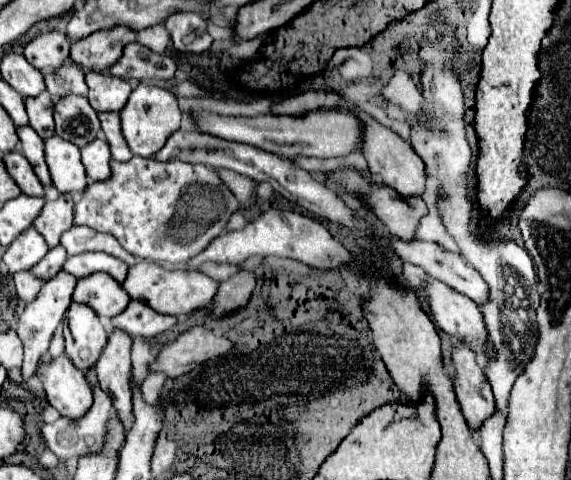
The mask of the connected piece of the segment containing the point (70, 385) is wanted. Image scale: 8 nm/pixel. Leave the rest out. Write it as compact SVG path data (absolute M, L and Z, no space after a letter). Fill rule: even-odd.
M67 354L39 364L37 378L41 380L47 400L61 416L79 418L91 408L91 386L87 386L85 372L79 370Z

